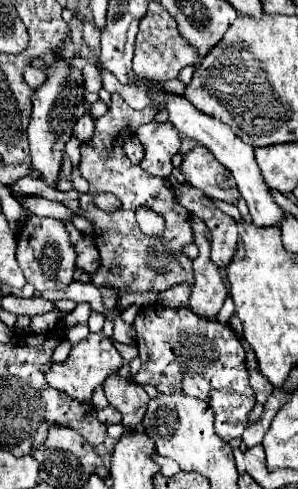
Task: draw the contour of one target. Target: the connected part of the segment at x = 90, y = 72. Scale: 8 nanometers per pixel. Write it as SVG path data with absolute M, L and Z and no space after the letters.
M93 63L85 65L83 67L83 75L85 75L85 87L87 87L87 91L99 93L99 89L101 89L103 83L101 83L101 73L99 73L97 65L93 65Z

